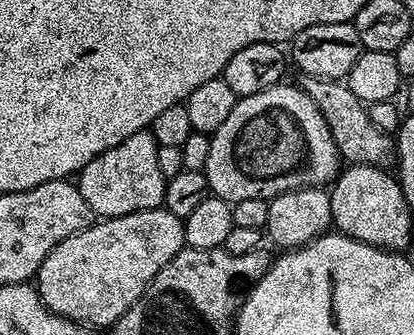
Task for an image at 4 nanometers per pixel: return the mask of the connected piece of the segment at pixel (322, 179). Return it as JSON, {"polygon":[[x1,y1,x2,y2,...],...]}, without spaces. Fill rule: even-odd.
{"polygon":[[280,81,261,93,236,98,233,113,225,117,221,129,217,129,211,136,205,174,210,194,233,204,249,197,261,197,270,201,281,193,289,193,302,187,326,188,340,170,339,150,317,105,313,105,302,86,290,87,287,81]]}

